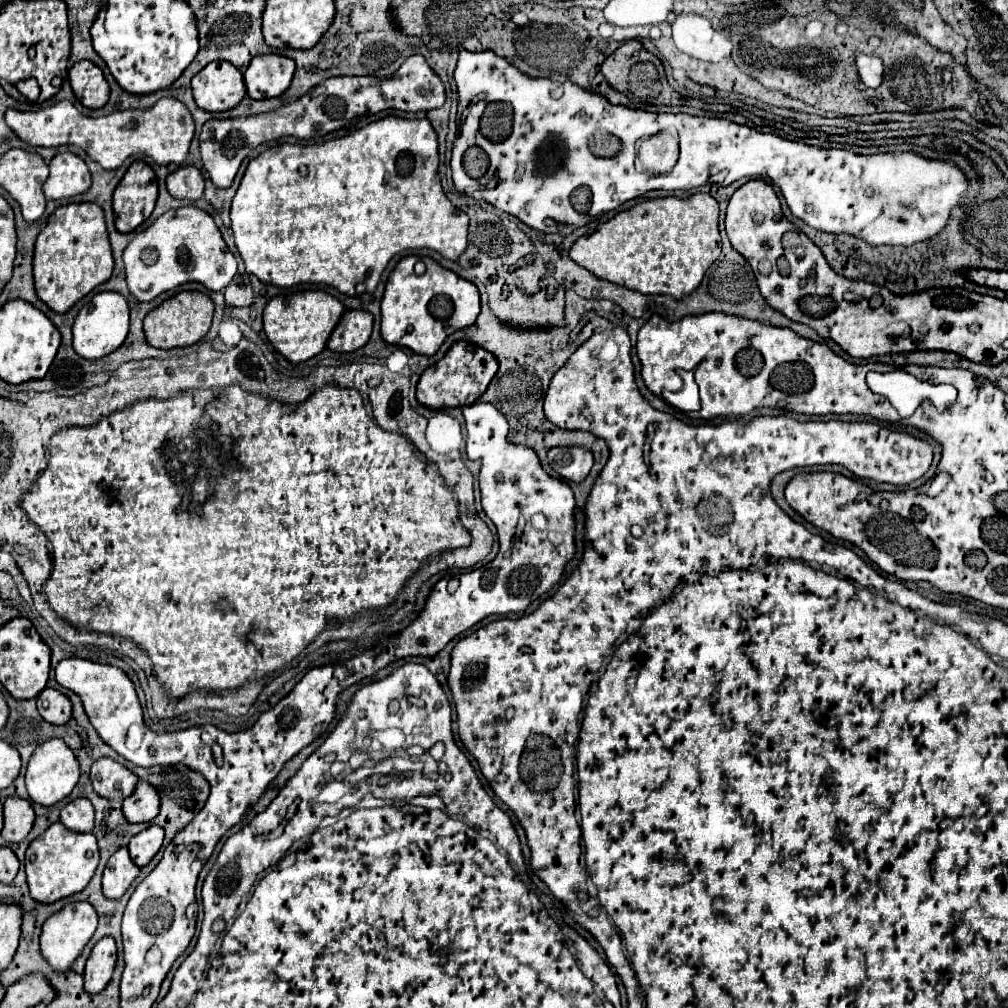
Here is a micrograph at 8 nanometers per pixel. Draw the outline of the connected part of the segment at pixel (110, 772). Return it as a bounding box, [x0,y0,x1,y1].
[90,758,138,800]

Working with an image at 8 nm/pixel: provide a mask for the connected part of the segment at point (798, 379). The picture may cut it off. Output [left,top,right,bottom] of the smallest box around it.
[636,312,898,422]

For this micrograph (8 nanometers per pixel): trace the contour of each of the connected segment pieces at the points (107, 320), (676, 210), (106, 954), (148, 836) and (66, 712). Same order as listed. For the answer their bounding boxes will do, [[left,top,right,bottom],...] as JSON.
[[74,292,130,360],[570,194,720,300],[84,936,116,994],[128,824,164,868],[38,688,72,724]]

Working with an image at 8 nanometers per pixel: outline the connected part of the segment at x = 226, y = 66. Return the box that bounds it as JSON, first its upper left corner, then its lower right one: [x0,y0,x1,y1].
[192,62,246,112]

